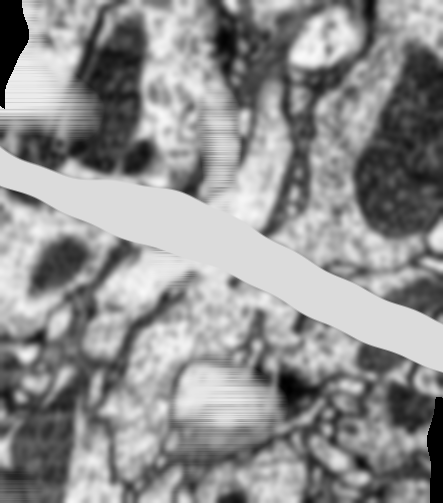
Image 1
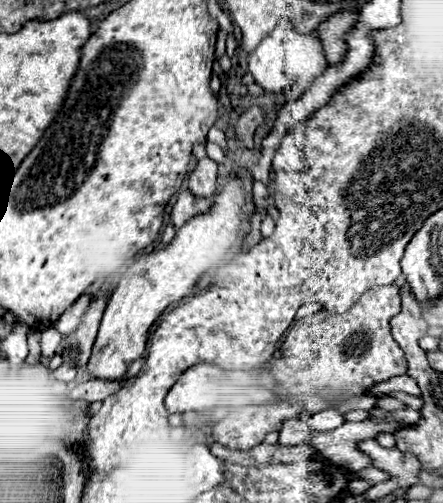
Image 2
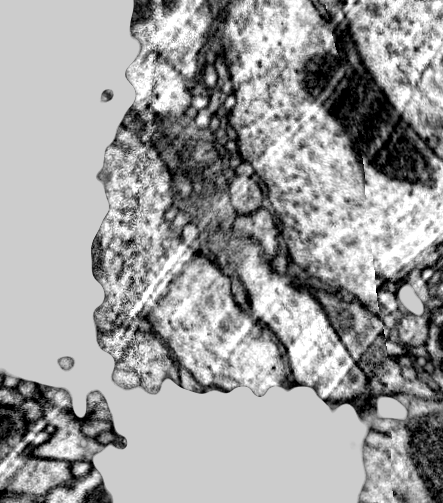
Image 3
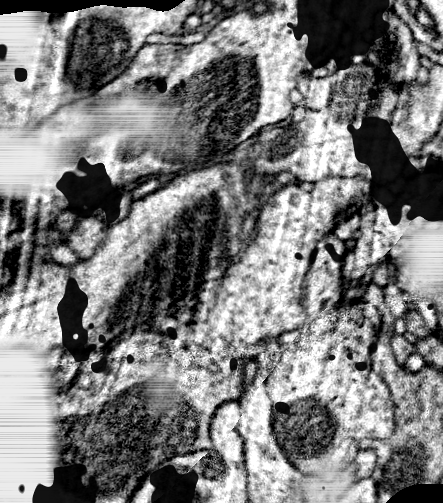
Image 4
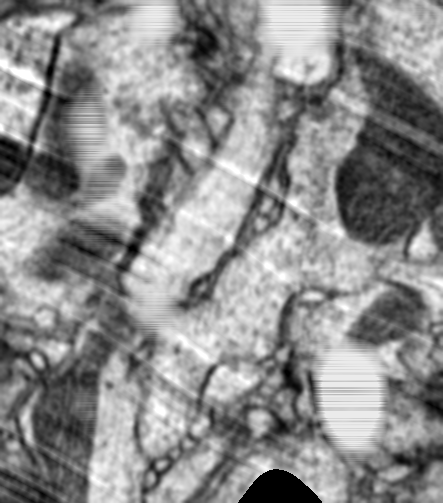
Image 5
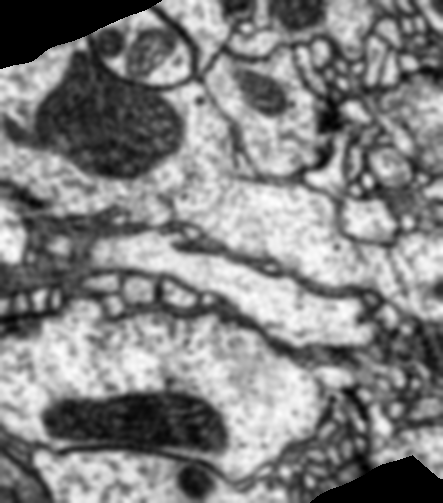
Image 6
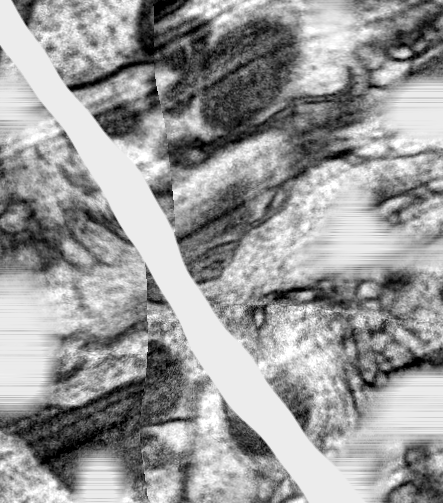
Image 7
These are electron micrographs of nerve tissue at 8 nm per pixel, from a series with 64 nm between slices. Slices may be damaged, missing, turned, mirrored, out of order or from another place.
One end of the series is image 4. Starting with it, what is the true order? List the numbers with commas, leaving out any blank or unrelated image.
4, 7, 5, 1, 6, 2, 3

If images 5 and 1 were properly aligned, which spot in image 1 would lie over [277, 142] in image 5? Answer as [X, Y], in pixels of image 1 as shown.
[297, 135]

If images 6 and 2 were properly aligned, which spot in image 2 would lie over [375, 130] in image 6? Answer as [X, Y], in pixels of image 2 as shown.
[291, 430]

